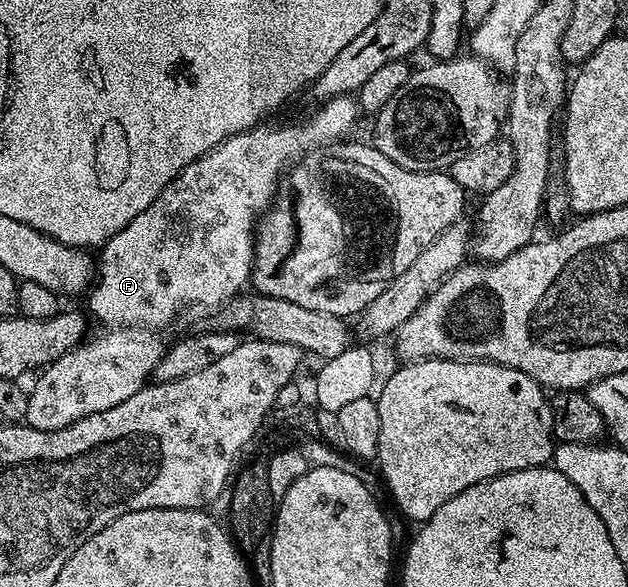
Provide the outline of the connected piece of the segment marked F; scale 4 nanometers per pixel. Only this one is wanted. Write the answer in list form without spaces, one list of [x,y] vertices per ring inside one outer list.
[[[349,95],[327,98],[319,106],[322,107],[312,111],[303,122],[259,124],[224,140],[181,170],[136,220],[107,237],[100,250],[102,259],[96,262],[96,277],[88,290],[89,317],[98,318],[102,331],[95,338],[87,337],[37,375],[34,390],[29,391],[25,425],[37,430],[59,430],[84,416],[108,412],[108,408],[124,404],[128,396],[136,396],[136,392],[147,385],[156,364],[160,364],[168,349],[167,343],[162,343],[162,333],[185,310],[193,306],[218,308],[243,293],[242,285],[245,282],[247,285],[252,278],[256,219],[260,212],[270,209],[280,179],[307,148],[339,141],[349,135],[346,133],[358,117],[357,103]]]

